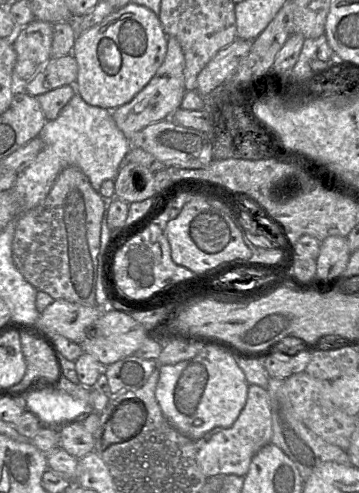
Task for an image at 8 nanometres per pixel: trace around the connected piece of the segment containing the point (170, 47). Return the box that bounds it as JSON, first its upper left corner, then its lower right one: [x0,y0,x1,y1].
[112,36,185,138]

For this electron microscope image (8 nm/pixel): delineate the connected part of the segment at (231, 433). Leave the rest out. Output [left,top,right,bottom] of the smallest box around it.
[194,384,272,477]

